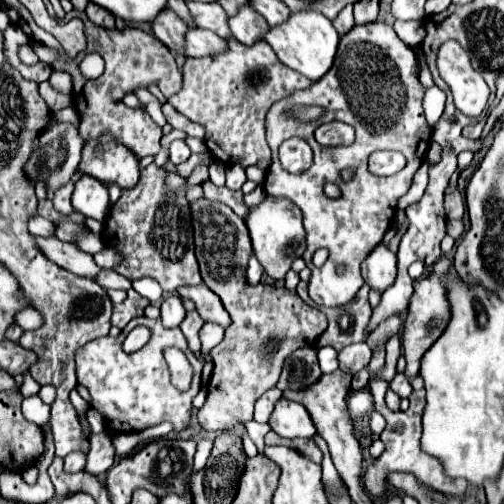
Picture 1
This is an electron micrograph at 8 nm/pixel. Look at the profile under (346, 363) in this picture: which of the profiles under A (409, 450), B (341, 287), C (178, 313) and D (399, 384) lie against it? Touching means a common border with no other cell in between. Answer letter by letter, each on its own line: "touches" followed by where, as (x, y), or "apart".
A: touches (370, 359)
B: apart
C: apart
D: apart

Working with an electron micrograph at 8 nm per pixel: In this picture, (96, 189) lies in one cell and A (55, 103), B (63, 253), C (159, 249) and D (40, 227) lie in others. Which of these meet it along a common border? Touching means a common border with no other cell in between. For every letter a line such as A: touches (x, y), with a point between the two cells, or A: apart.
A: apart
B: apart
C: touches (108, 214)
D: apart

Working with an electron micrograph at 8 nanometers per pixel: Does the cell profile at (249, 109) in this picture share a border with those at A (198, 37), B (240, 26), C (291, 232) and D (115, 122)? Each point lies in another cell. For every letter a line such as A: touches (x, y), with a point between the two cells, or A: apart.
A: touches (210, 54)
B: touches (243, 43)
C: apart
D: touches (181, 87)

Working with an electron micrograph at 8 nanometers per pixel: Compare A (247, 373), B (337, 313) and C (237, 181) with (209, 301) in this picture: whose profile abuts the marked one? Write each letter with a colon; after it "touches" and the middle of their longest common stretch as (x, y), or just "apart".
A: touches (221, 302)
B: apart
C: apart

